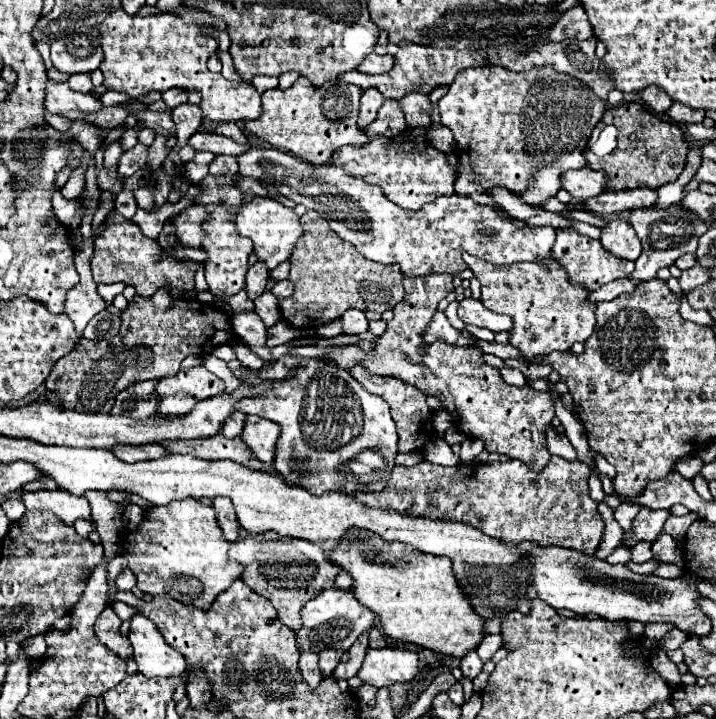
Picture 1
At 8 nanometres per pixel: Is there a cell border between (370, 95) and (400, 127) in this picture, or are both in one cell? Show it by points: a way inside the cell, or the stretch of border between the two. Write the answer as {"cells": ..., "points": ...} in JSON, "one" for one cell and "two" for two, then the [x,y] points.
{"cells":"two","points":[[364,130],[369,124],[371,124],[371,122],[374,122],[376,120],[379,110],[381,109],[381,106],[384,104],[384,101],[386,99]]}

